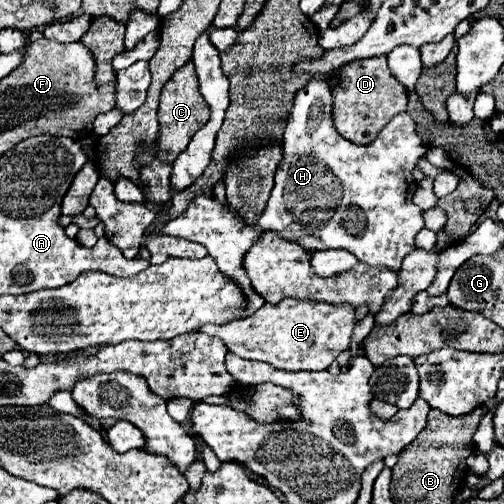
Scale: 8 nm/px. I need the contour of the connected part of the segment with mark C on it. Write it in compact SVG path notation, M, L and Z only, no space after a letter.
M188 61L184 67L180 67L172 79L164 85L162 95L160 95L160 107L158 107L158 121L160 121L160 151L162 159L166 163L172 163L190 143L194 133L210 119L210 109L204 101L204 97L198 91L198 77L194 71L194 63Z

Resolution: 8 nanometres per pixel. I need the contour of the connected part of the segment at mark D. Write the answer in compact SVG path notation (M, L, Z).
M386 57L358 59L338 69L336 73L342 83L334 91L334 125L352 143L368 145L376 139L380 129L398 113L406 111L406 91L390 75Z

